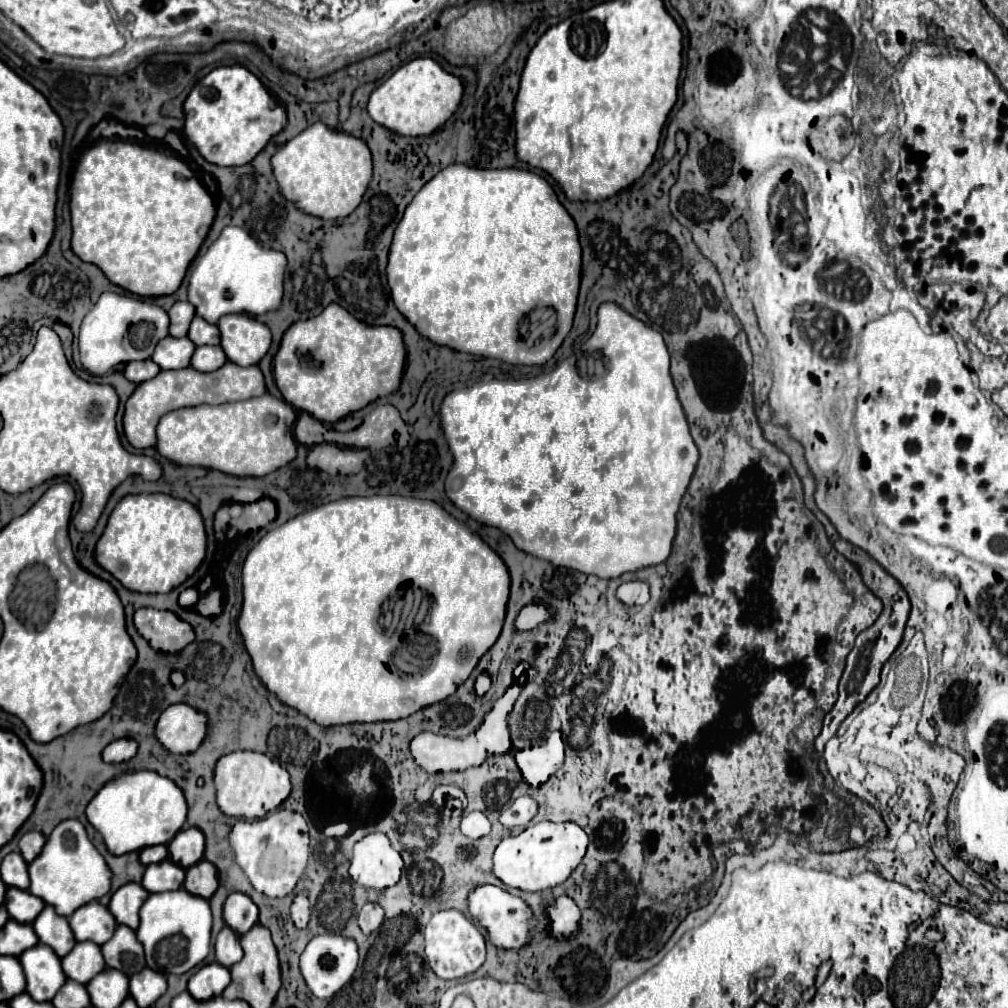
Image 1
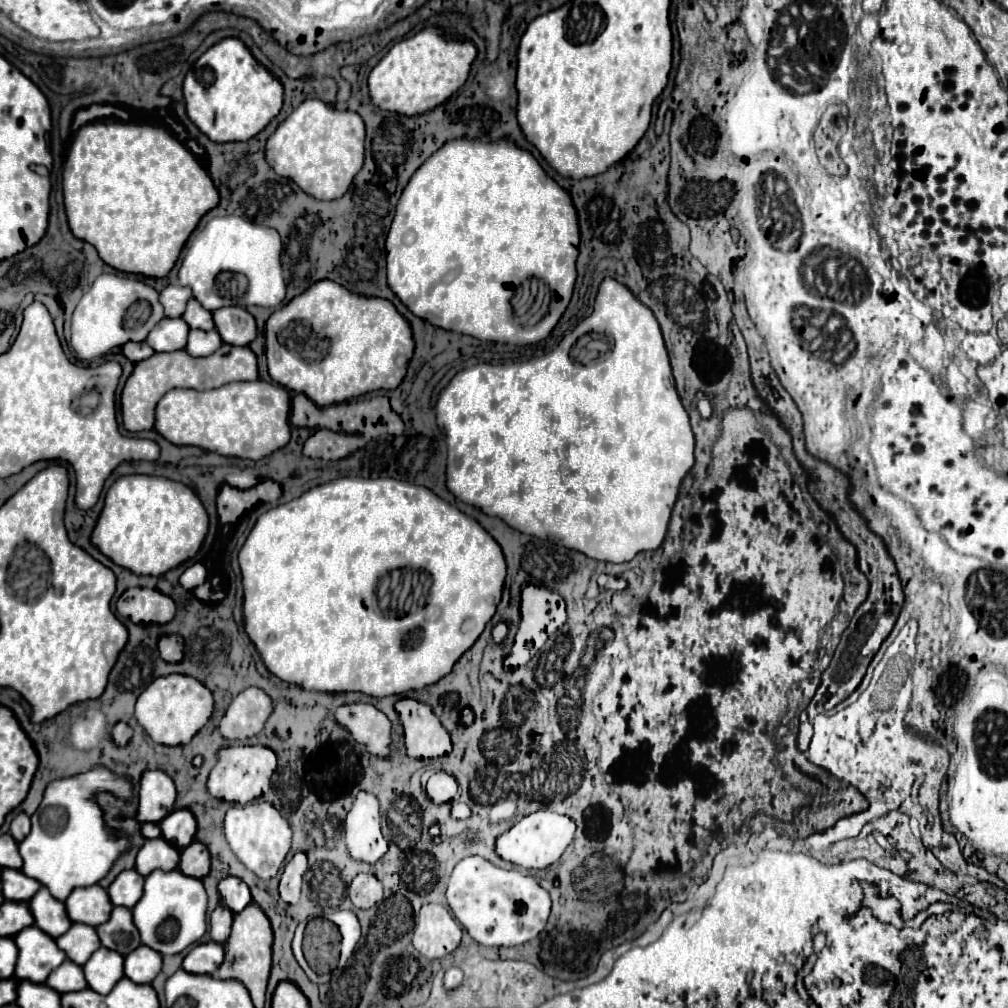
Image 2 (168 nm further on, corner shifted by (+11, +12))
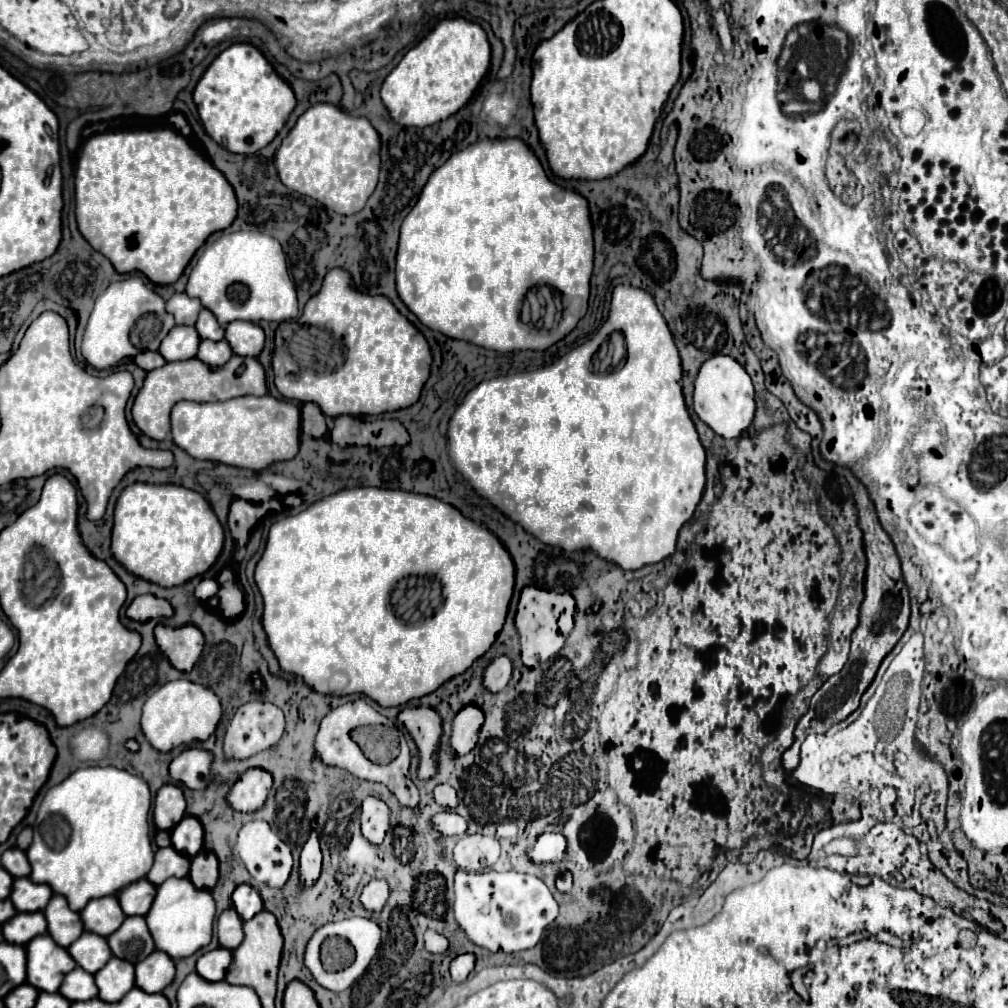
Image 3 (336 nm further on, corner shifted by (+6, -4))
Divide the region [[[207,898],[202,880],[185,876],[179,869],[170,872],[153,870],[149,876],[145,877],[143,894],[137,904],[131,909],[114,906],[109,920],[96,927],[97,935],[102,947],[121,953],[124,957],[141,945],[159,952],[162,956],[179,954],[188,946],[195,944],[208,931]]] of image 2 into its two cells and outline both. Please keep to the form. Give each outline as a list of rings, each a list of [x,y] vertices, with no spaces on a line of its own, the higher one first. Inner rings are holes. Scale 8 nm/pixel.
[[[179,869],[170,872],[153,870],[145,877],[144,890],[140,900],[131,908],[133,924],[137,927],[141,944],[159,952],[162,956],[183,952],[188,946],[195,944],[208,931],[207,893],[202,880],[182,874]]]
[[[114,906],[109,920],[97,926],[96,931],[102,947],[121,953],[124,957],[142,945],[130,908]]]

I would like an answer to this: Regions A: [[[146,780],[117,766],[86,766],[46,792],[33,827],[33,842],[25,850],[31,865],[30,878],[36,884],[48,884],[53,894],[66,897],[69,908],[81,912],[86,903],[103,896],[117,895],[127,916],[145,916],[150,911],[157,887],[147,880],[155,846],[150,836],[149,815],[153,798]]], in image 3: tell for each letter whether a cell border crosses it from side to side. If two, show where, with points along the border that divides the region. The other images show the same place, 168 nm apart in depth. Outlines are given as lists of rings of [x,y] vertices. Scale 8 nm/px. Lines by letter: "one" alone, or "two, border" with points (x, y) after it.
A: two, border (144, 877), (132, 881), (116, 894)

